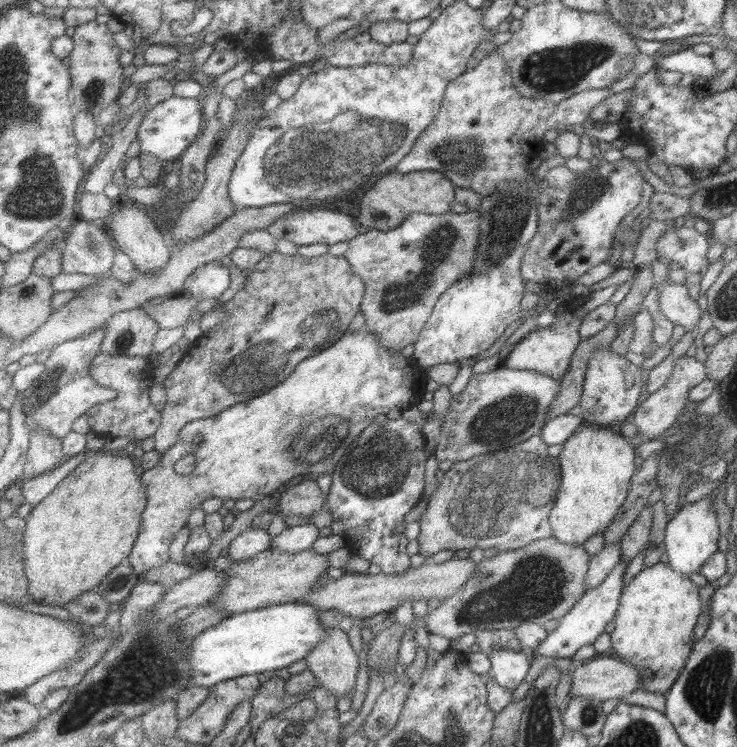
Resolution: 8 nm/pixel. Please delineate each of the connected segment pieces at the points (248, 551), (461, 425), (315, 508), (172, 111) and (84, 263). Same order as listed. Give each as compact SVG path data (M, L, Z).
M251 527L230 544L228 554L235 561L251 559L266 550L271 550L273 537L265 529Z
M500 365L494 371L474 373L464 390L454 395L439 435L436 459L467 461L539 435L558 390L557 379L535 371L516 371Z
M303 480L280 495L281 510L305 519L325 510L327 496L315 480Z
M173 95L165 102L156 104L148 111L140 127L138 140L141 152L157 156L161 158L161 161L173 161L176 158L182 157L198 140L205 128L207 120L203 103L204 101L201 97L182 98Z
M75 219L63 245L63 270L69 274L104 274L112 270L118 245L100 221Z

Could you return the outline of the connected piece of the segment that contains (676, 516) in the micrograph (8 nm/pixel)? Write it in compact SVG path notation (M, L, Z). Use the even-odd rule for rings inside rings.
M713 492L703 496L701 500L695 500L691 504L683 504L678 508L667 521L664 530L665 554L671 570L687 577L687 574L698 572L699 566L717 550L717 538L719 538L719 529L716 521L715 510L711 506L711 497Z

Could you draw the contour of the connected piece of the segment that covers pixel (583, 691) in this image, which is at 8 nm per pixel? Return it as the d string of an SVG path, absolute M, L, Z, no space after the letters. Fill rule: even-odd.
M598 656L574 668L570 686L571 698L594 697L597 700L617 699L640 689L640 677L626 661Z

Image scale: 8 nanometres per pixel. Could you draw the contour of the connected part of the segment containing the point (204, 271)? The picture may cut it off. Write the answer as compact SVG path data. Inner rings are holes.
M220 260L205 264L195 270L184 286L183 294L195 296L199 302L207 298L218 299L232 284L232 270Z

